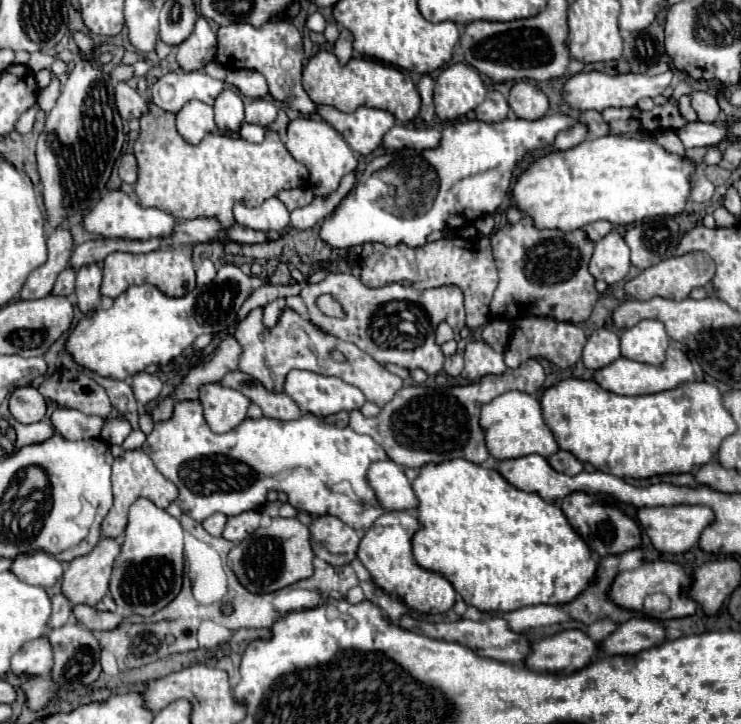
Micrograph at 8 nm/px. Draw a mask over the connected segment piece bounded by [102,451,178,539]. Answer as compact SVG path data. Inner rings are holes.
M126 451L112 463L112 491L114 491L114 505L110 513L102 521L102 535L112 539L122 539L126 523L128 523L128 507L138 499L146 497L160 509L166 509L176 497L178 489L172 481L168 481L152 463L152 459L144 451Z

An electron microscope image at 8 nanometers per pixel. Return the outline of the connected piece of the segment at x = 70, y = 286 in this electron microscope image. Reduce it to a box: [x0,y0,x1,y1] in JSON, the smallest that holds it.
[52,269,76,297]

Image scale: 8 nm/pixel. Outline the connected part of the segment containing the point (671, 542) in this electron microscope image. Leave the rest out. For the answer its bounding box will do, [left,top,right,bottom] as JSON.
[636,505,714,553]

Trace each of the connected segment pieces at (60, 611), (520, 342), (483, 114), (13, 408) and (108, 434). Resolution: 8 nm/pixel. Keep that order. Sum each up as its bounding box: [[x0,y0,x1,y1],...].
[[48,593,72,629],[504,317,586,369],[474,91,510,123],[8,385,46,425],[100,417,132,445]]

